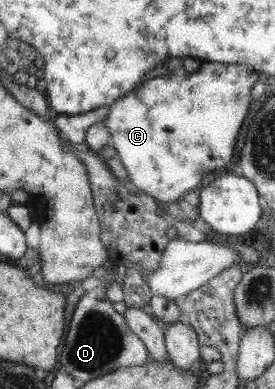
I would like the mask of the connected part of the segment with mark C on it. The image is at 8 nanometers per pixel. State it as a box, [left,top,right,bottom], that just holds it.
[104,61,258,205]

